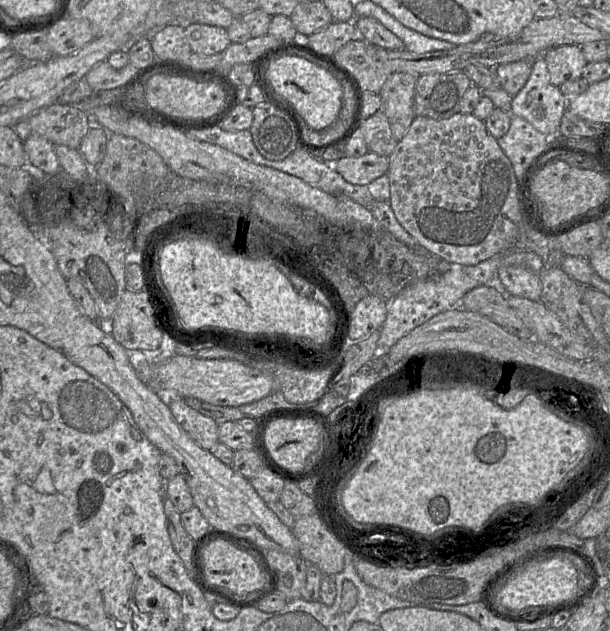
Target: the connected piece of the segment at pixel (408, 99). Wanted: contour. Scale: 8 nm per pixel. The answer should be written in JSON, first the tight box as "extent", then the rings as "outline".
{"extent":[379,73,417,142],"outline":[[[393,73],[379,92],[392,136],[397,142],[416,117],[413,109],[416,80],[417,77],[409,73]]]}

